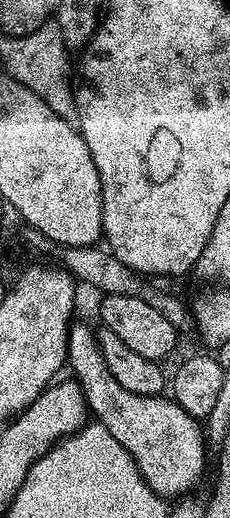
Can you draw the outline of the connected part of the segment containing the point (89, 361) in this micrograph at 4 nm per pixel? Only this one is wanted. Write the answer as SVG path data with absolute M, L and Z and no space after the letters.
M70 323L69 337L67 338L68 371L75 377L81 389L85 391L85 402L89 406L90 413L95 417L96 423L107 426L111 434L131 454L131 458L139 466L141 476L149 483L151 488L159 495L166 498L181 498L189 492L201 480L201 475L205 472L205 444L207 436L199 425L198 417L189 416L183 406L179 406L177 401L168 395L144 396L143 394L133 394L131 390L123 390L115 378L111 378L111 370L107 370L107 362L103 354L97 349L97 333L85 324Z

